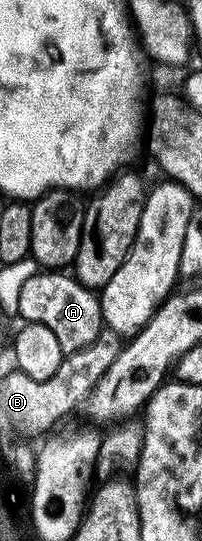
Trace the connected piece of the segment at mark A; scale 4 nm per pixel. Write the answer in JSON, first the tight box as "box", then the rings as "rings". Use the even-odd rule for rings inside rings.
{"box":[18,269,105,353],"rings":[[[59,269],[40,270],[29,277],[25,285],[21,285],[18,318],[23,323],[45,325],[57,336],[64,353],[80,351],[93,345],[105,329],[98,294],[92,288],[81,285],[74,274]]]}

